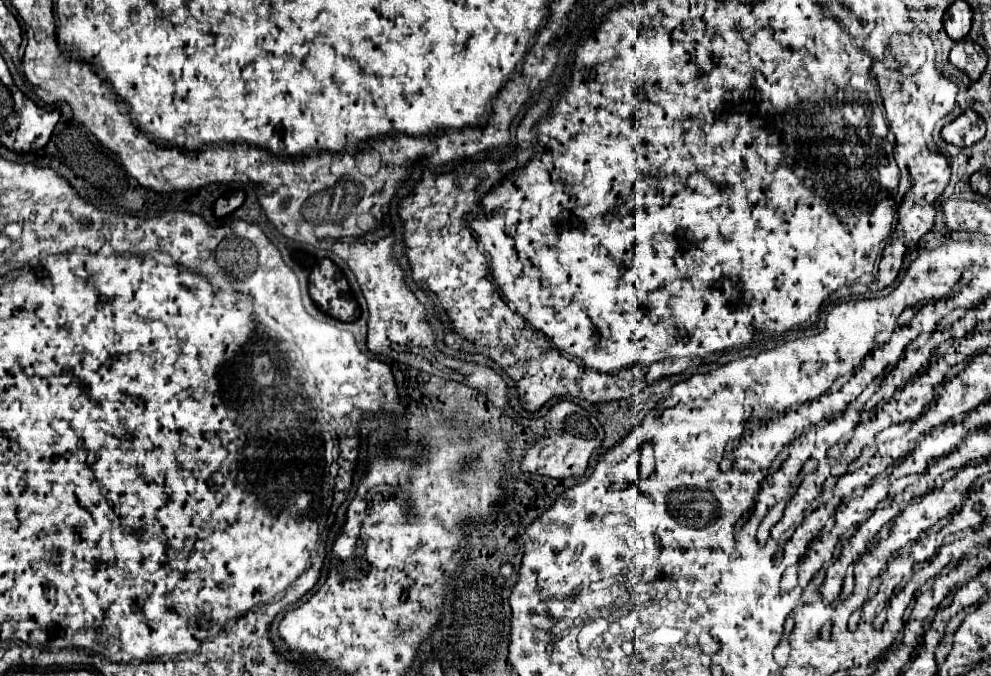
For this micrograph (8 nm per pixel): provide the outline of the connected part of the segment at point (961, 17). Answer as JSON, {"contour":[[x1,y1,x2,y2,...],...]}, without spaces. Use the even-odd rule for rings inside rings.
{"contour":[[955,1,953,5,949,5,949,9,943,15,943,25,945,25,947,35,953,41,963,39,969,33,971,17,973,17,973,11,965,1]]}

